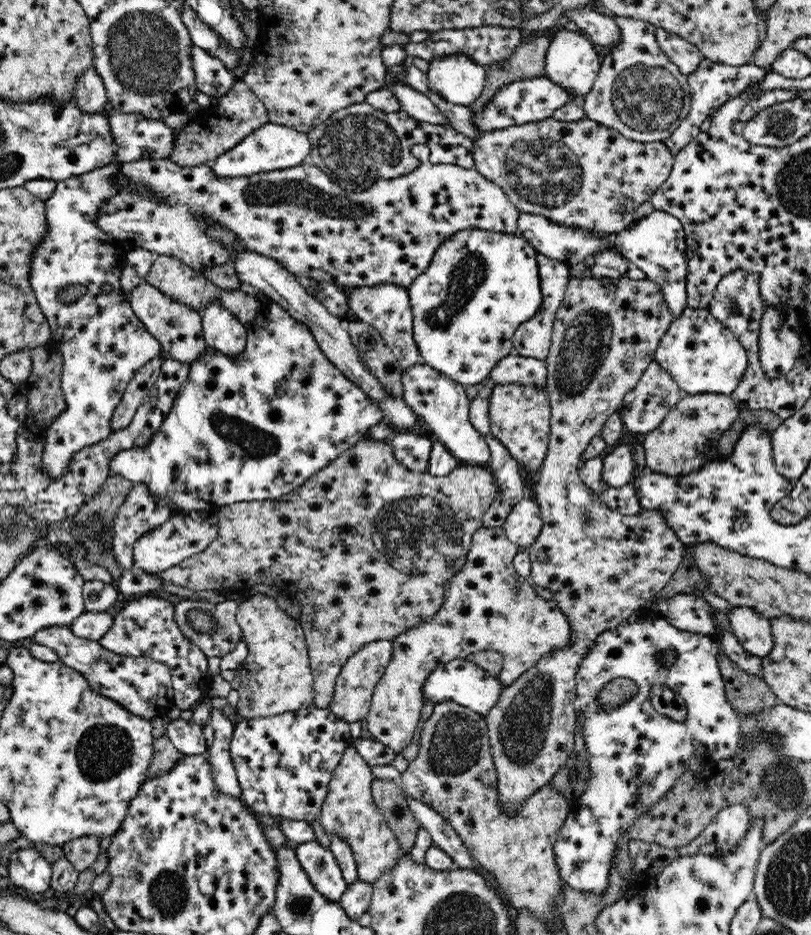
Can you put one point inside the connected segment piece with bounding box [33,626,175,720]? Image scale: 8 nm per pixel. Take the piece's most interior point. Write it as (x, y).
(141, 685)

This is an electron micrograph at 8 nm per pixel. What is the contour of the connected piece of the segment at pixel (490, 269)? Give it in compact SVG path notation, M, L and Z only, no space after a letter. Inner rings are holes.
M468 228L438 246L428 272L407 287L413 316L413 335L422 362L463 387L486 378L499 360L513 353L513 334L519 324L539 311L542 295L537 250L520 234Z

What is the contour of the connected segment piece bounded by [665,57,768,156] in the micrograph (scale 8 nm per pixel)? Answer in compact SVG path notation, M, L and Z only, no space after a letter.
M704 57L696 72L686 76L688 86L690 87L689 99L691 107L687 116L680 121L678 129L665 141L670 152L676 156L684 146L695 140L702 122L707 119L710 110L720 100L725 96L748 88L755 82L762 81L766 74L768 74L767 68L759 68L752 63L744 66L728 66L714 63Z

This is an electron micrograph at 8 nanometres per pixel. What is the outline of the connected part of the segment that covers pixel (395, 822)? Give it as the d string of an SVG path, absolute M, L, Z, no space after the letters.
M372 778L371 795L384 821L394 831L403 852L409 852L416 840L421 824L410 811L404 789L396 780Z

